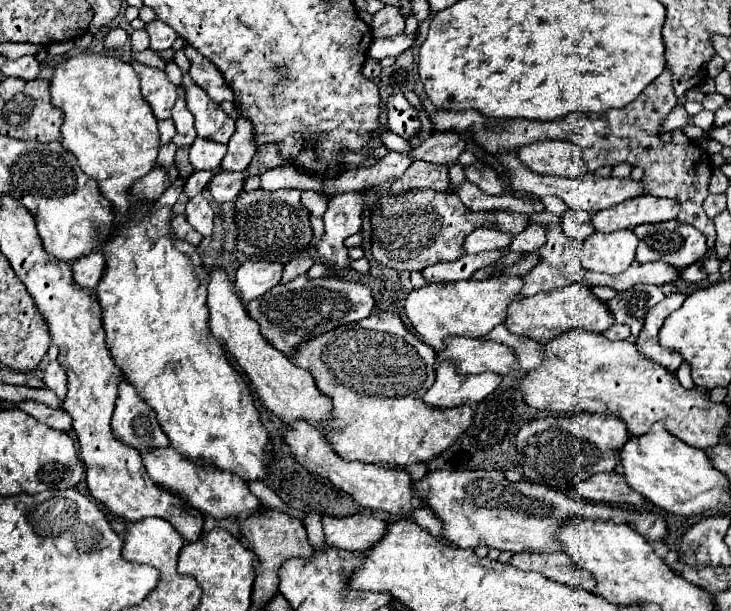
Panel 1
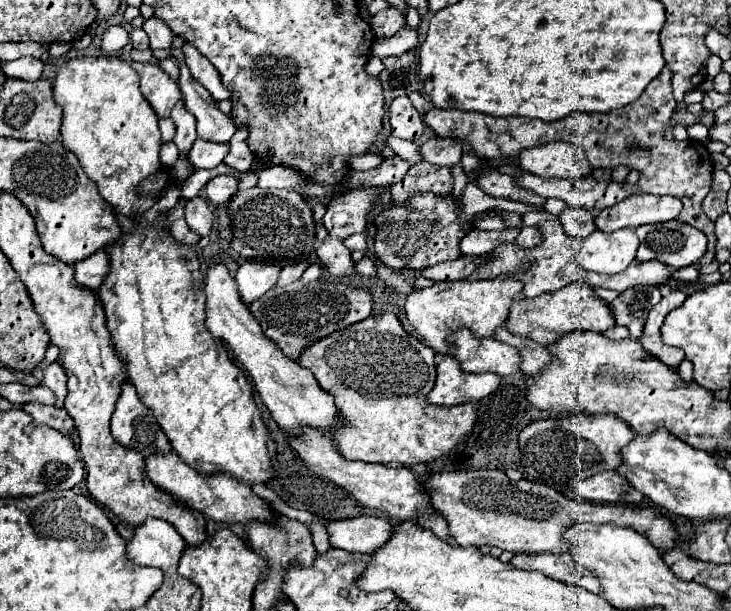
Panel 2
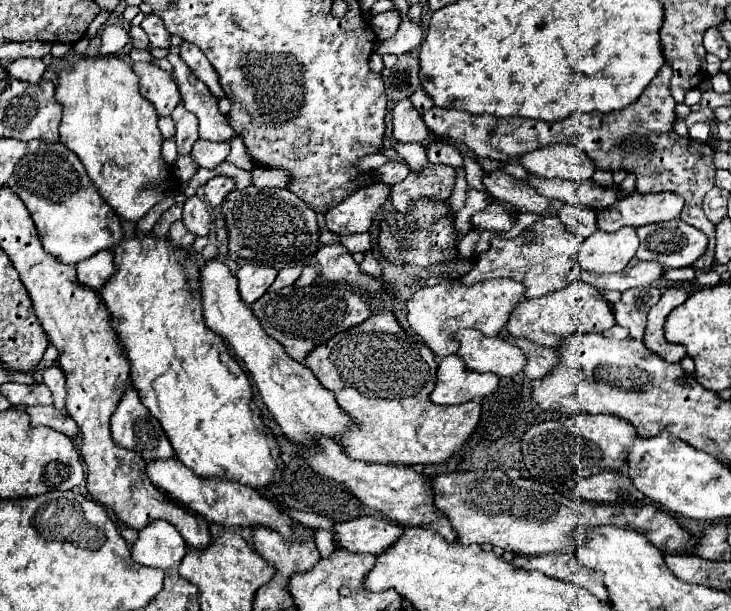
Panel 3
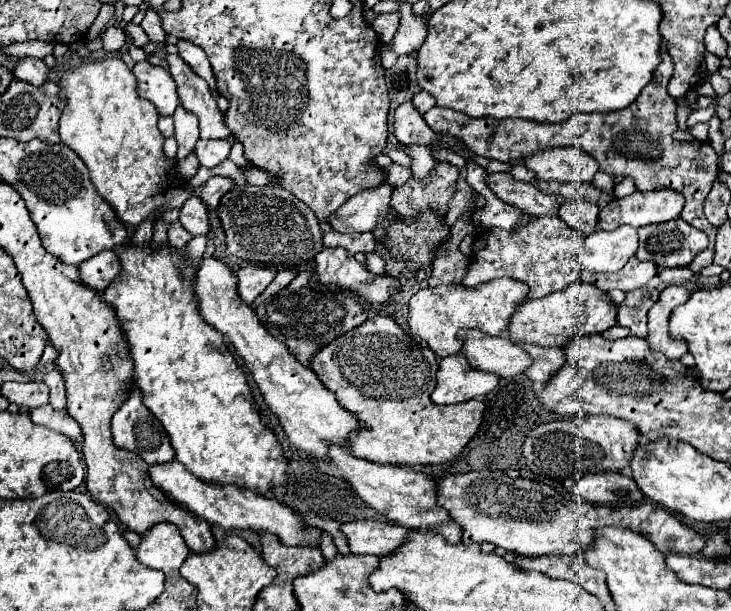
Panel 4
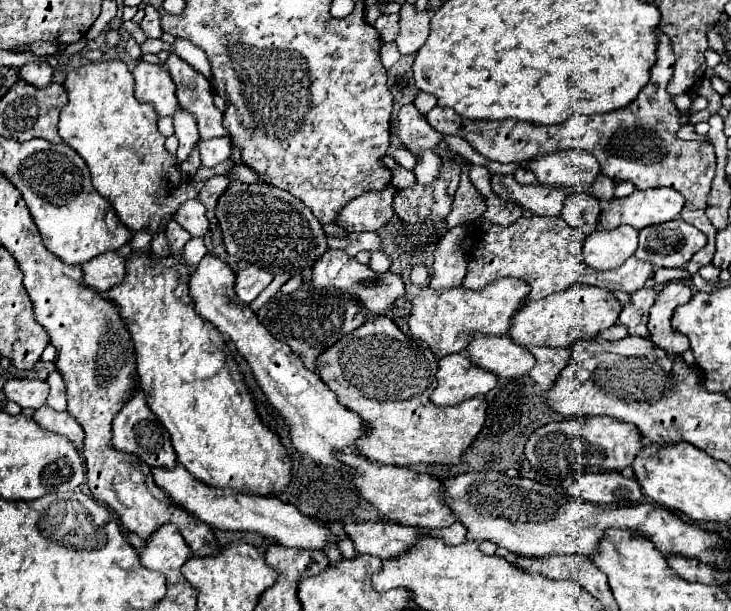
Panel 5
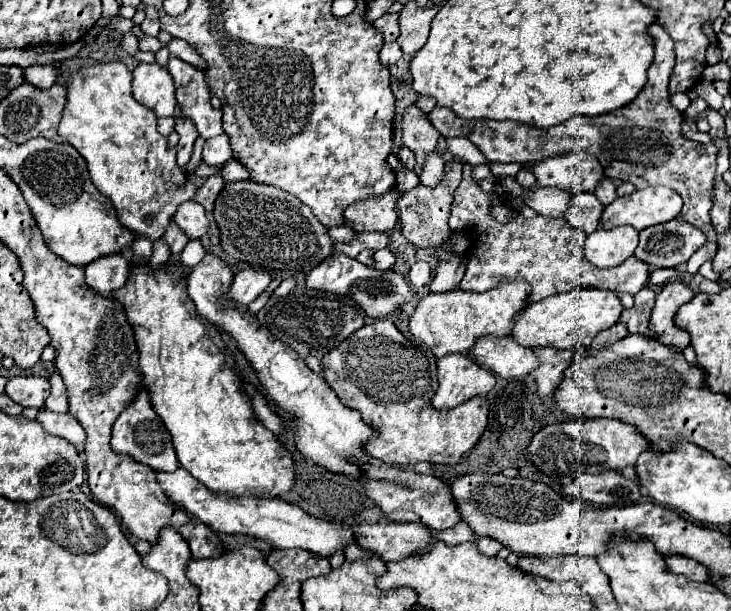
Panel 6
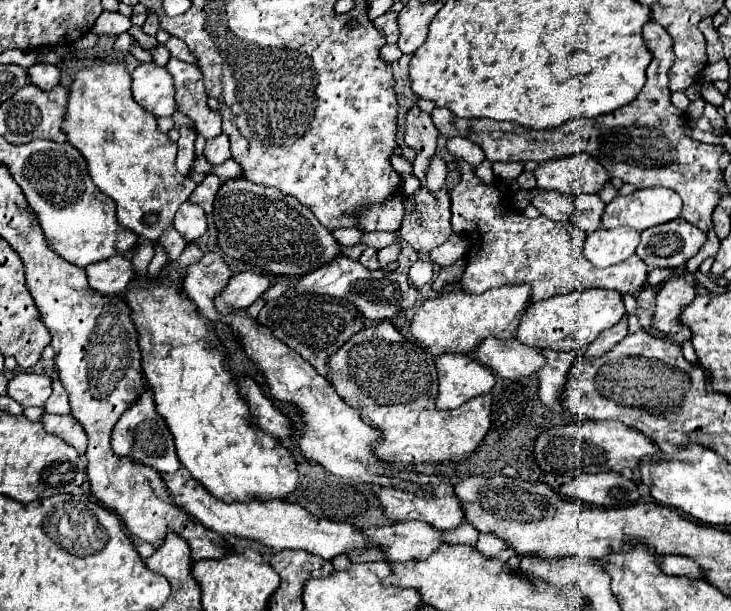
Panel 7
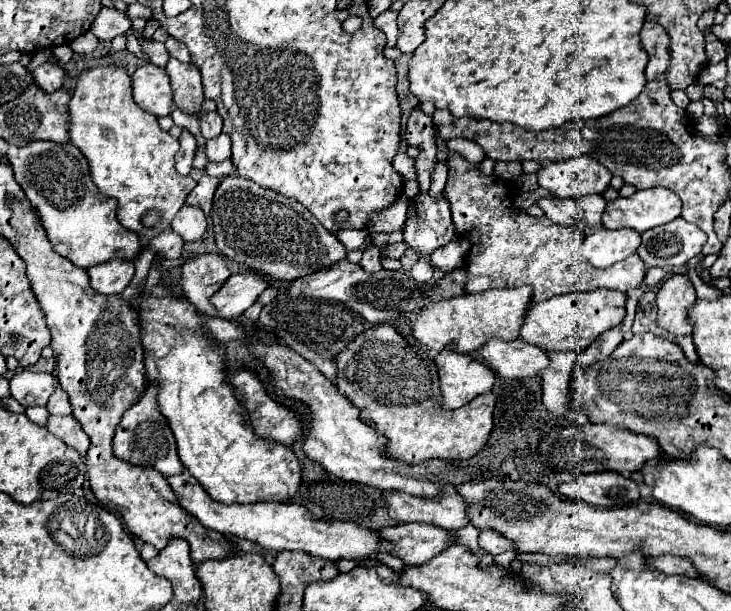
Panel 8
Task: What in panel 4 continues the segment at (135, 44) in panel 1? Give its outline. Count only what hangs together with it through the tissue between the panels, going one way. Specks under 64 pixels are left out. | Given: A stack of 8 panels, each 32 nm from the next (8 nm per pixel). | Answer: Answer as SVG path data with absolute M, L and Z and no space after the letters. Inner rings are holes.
M128 22L128 24L126 24L126 32L128 32L128 34L130 34L130 38L134 40L134 44L136 44L136 46L140 46L140 48L148 42L146 32L144 32L140 26L136 26L134 22Z

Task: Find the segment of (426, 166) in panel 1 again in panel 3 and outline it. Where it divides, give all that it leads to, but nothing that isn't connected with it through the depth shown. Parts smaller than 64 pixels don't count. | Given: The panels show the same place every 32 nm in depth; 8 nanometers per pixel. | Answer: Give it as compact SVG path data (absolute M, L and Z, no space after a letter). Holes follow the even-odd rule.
M430 164L422 174L410 172L404 182L392 186L390 202L402 214L408 214L418 200L436 200L444 204L452 194L451 186L454 186L455 180L456 168Z

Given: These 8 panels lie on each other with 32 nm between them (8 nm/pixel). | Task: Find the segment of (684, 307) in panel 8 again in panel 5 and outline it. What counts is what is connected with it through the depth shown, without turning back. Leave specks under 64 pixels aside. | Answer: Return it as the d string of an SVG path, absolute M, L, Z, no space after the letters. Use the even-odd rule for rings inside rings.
M670 282L664 286L664 290L658 294L654 306L650 308L650 320L648 320L648 330L650 330L650 340L664 348L668 354L682 356L688 350L688 336L676 332L672 328L672 314L678 306L690 302L692 298L692 288L688 288L682 282Z

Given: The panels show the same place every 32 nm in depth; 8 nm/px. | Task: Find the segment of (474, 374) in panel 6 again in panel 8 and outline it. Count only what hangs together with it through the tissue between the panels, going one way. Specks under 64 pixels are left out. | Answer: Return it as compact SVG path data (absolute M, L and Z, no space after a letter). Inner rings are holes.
M446 346L434 358L440 374L440 390L442 390L442 408L462 408L470 400L480 394L492 390L494 372L484 362L474 356L460 354L454 346Z

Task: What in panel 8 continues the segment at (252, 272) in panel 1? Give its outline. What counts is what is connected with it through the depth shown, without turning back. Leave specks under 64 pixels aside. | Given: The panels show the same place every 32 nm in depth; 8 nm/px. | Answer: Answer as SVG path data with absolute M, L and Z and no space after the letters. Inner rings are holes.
M236 274L230 276L224 286L210 296L210 304L216 308L218 316L224 320L238 320L244 310L248 310L256 298L266 290L266 280L256 274Z

